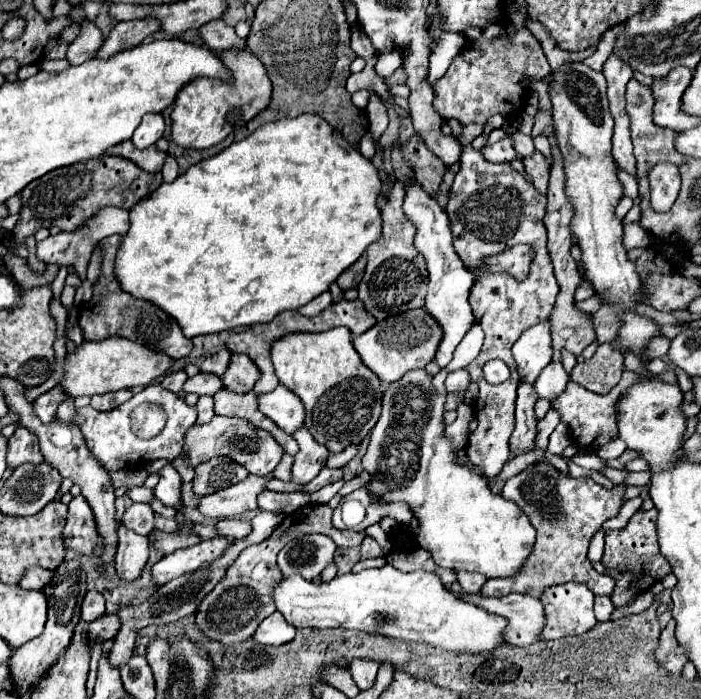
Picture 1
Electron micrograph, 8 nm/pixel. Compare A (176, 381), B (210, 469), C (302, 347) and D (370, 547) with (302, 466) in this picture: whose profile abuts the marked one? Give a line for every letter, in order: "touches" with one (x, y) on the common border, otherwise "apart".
A: apart
B: apart
C: touches (316, 440)
D: apart

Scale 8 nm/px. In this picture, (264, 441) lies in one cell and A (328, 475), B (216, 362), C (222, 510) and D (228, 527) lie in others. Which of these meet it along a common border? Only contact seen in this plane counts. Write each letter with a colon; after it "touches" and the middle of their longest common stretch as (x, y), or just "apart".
A: apart
B: apart
C: touches (259, 475)
D: apart

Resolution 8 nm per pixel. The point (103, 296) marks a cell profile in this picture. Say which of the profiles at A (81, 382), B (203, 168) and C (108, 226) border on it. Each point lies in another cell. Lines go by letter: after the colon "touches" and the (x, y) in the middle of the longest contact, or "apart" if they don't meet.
A: touches (135, 342)
B: touches (145, 299)
C: touches (107, 236)

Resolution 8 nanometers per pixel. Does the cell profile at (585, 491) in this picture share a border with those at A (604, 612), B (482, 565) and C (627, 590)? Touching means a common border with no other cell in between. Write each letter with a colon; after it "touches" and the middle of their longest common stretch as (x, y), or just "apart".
A: touches (602, 594)
B: touches (533, 543)
C: touches (614, 583)

